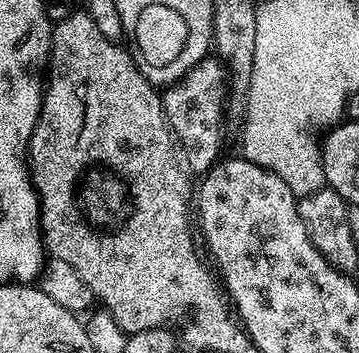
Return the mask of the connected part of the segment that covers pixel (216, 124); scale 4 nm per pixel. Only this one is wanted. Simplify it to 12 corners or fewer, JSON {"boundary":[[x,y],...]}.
{"boundary":[[199,60],[161,95],[188,170],[221,149],[227,71]]}

